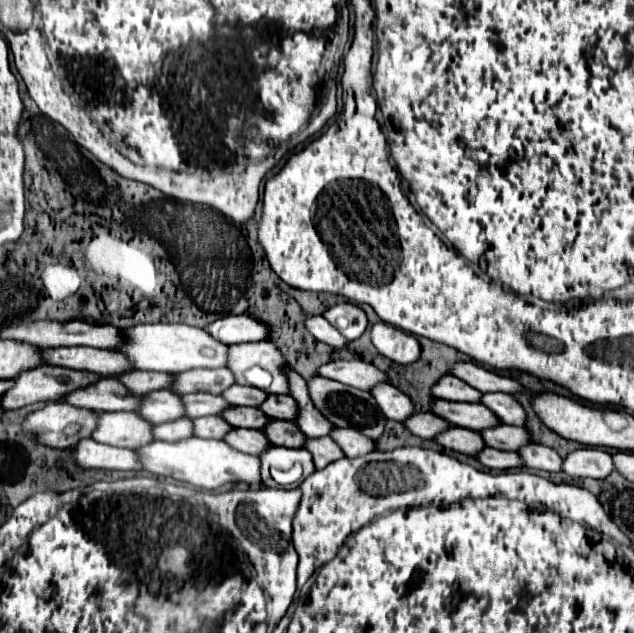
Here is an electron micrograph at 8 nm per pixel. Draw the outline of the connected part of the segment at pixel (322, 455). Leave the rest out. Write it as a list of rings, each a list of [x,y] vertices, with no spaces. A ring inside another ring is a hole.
[[[329,436],[327,438],[309,438],[305,448],[313,454],[317,470],[321,470],[327,464],[331,464],[333,460],[339,460],[339,458],[345,456],[343,450],[339,450],[339,444]]]

